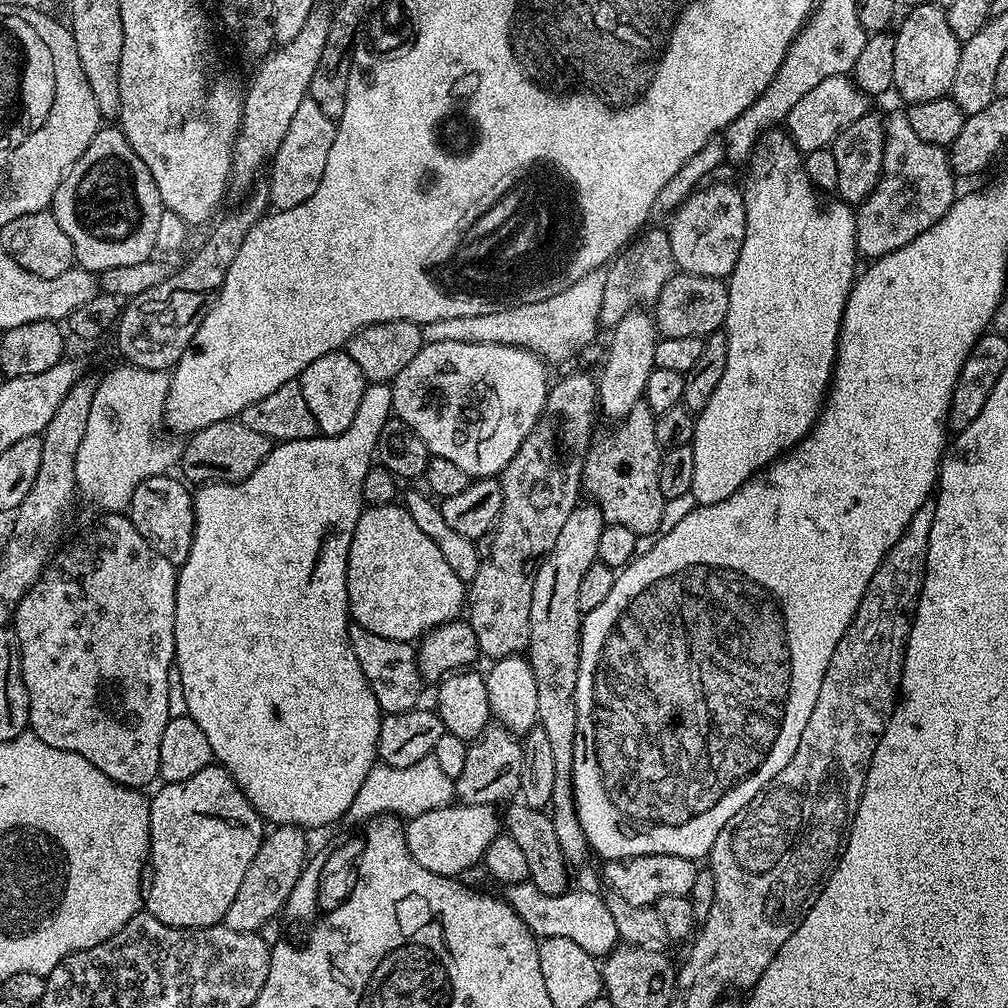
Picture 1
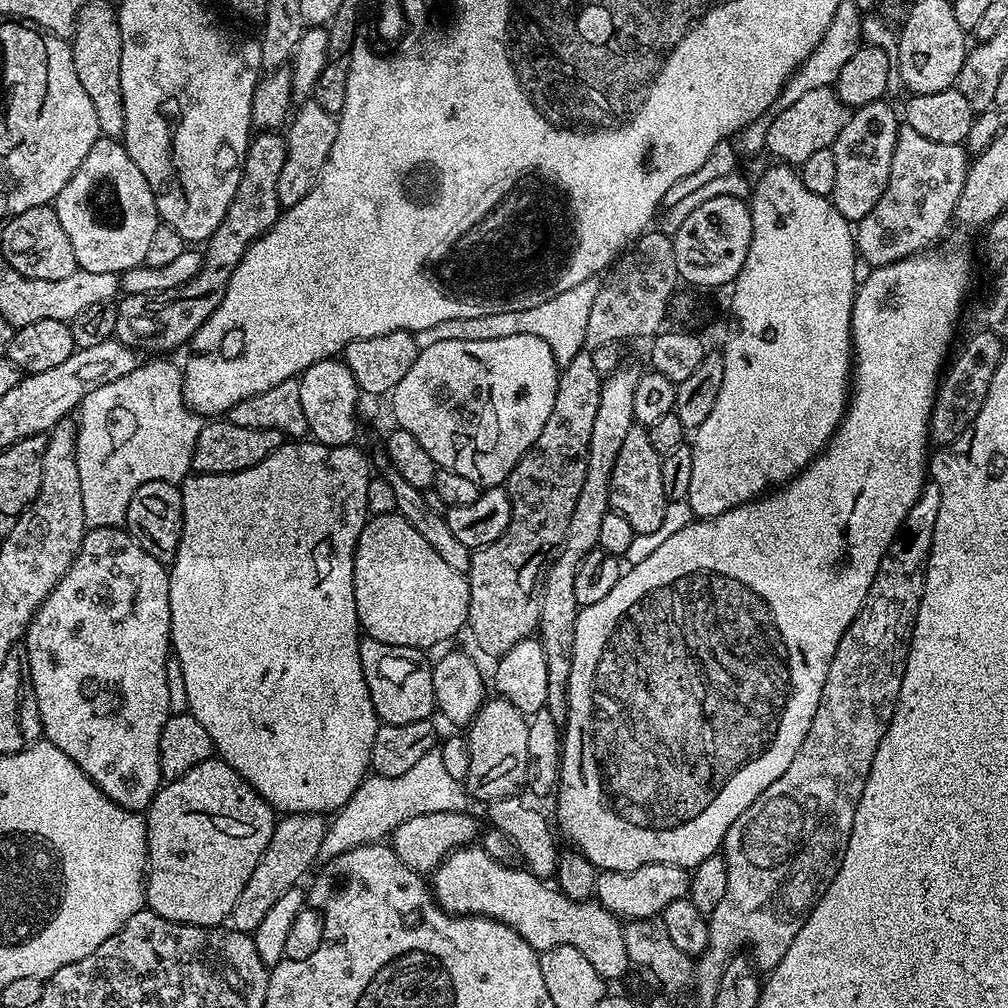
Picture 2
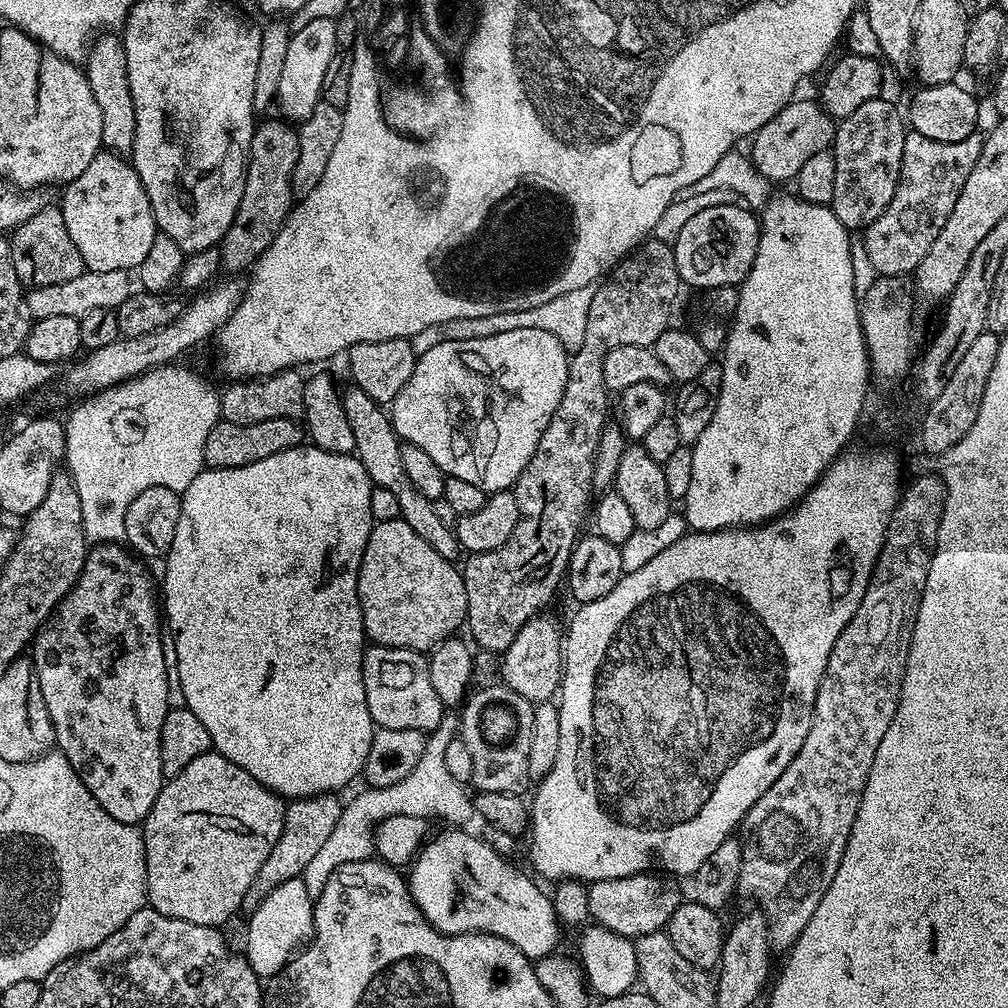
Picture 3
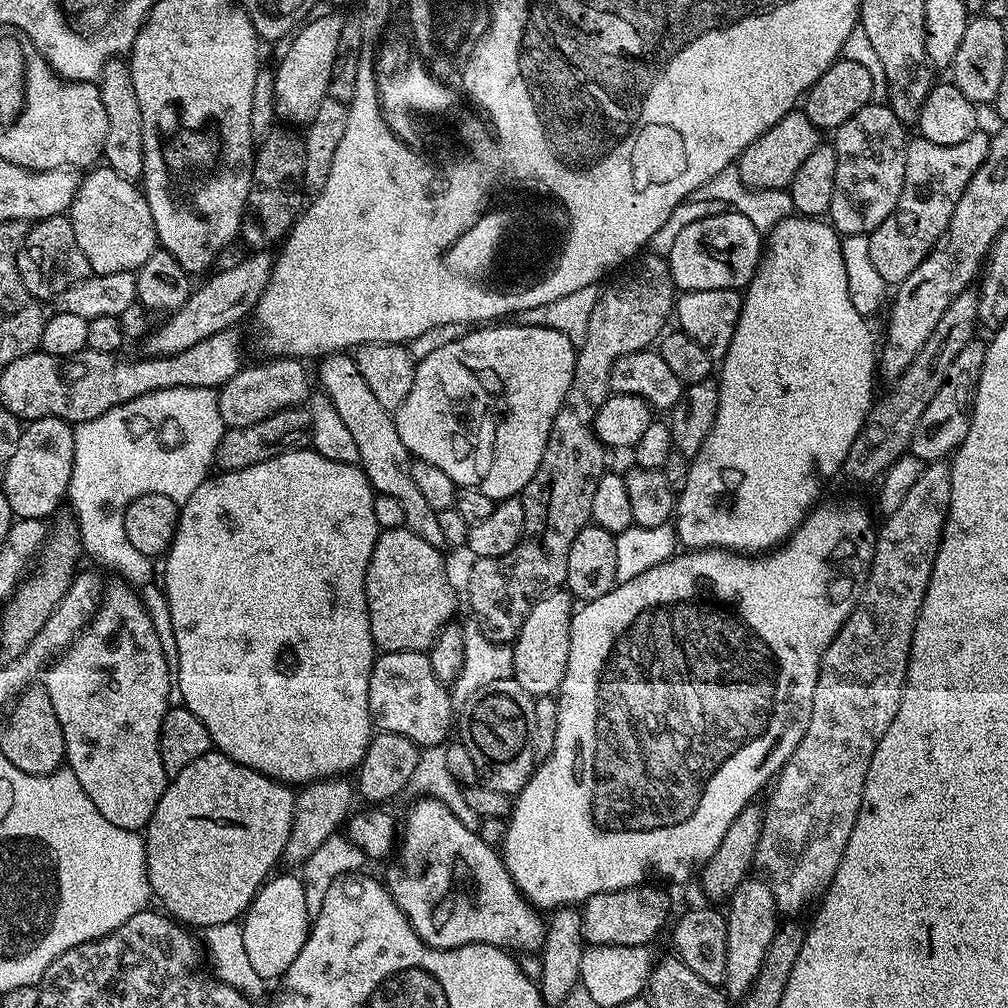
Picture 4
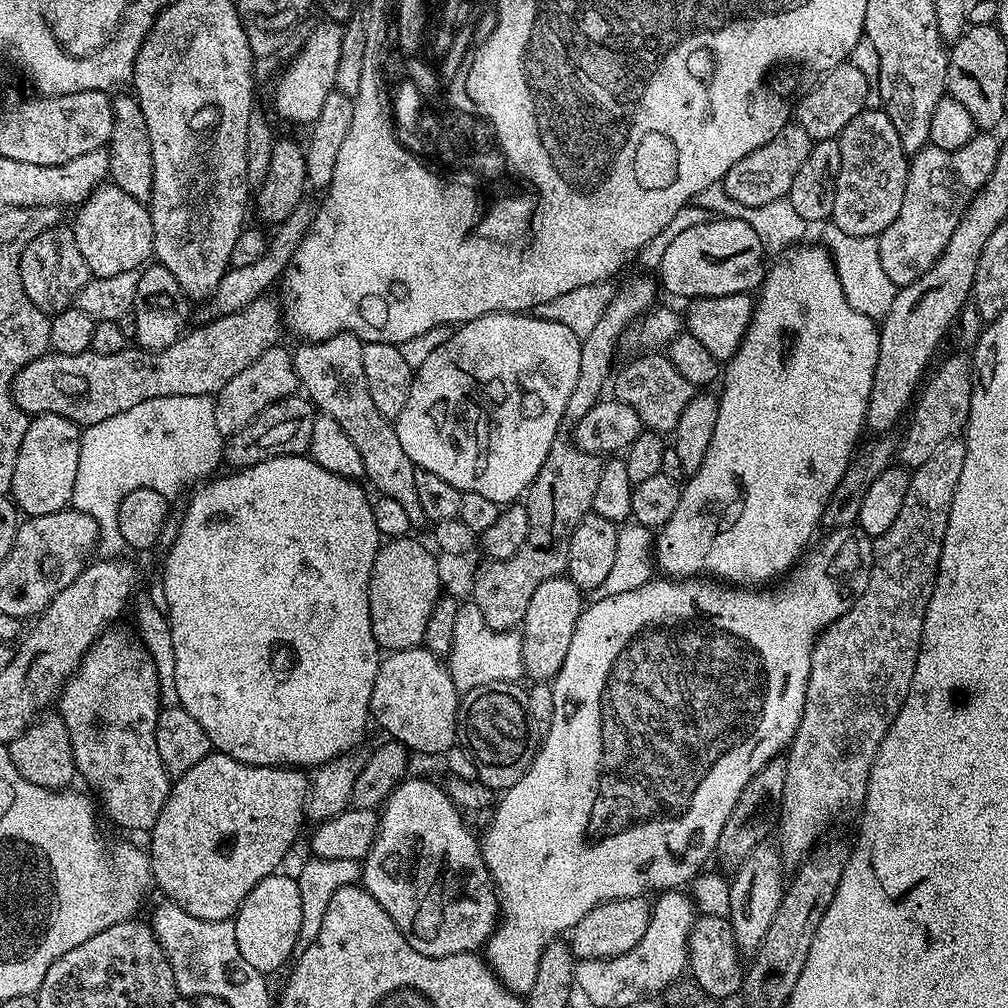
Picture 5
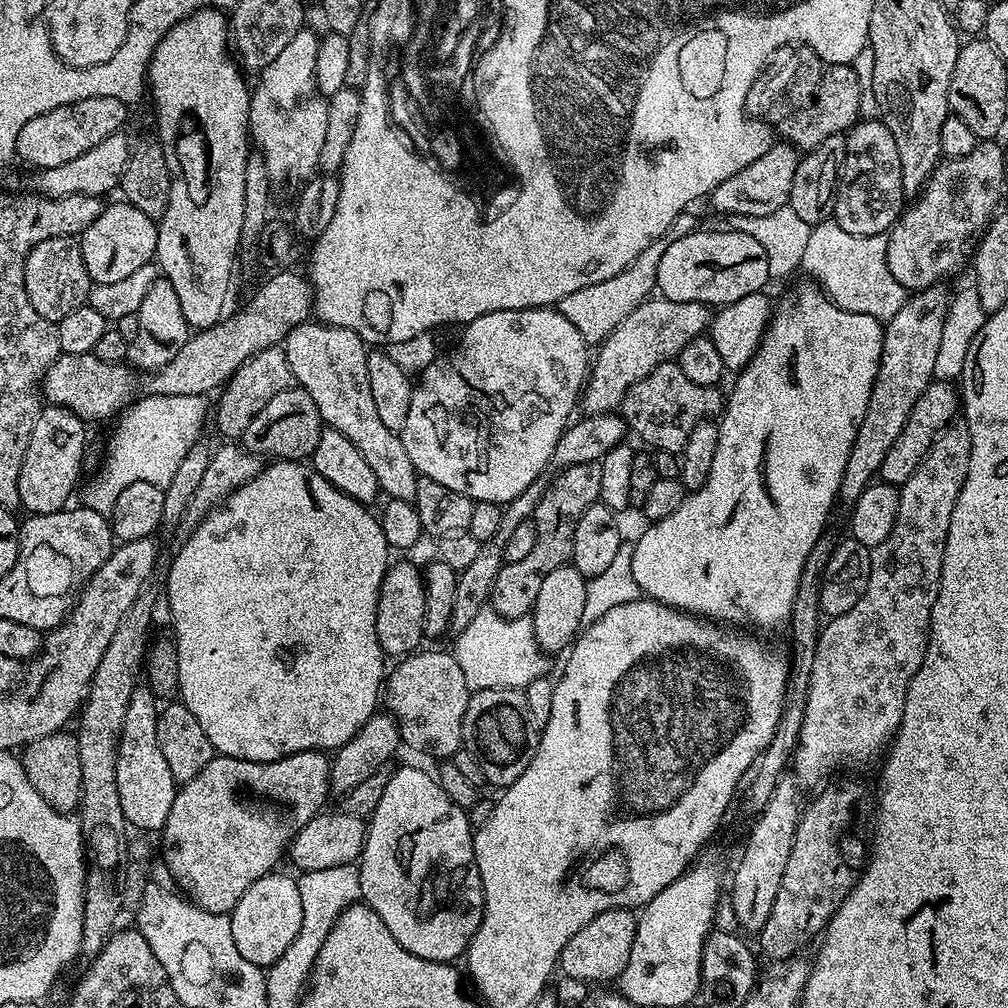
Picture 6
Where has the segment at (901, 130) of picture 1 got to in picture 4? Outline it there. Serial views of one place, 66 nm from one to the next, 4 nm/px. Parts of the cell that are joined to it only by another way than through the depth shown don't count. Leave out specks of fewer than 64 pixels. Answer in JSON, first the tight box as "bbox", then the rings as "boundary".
{"bbox":[868,130,989,286],"boundary":[[[978,130],[958,142],[958,146],[938,146],[938,142],[930,142],[923,138],[914,138],[907,141],[905,150],[905,180],[902,186],[901,197],[897,205],[881,225],[878,225],[868,236],[870,261],[874,264],[875,270],[884,279],[885,285],[899,286],[904,279],[919,266],[930,254],[932,247],[938,242],[938,238],[946,230],[950,222],[950,214],[954,214],[954,206],[958,206],[958,198],[966,190],[970,178],[982,166],[982,162],[988,153],[989,133]]]}

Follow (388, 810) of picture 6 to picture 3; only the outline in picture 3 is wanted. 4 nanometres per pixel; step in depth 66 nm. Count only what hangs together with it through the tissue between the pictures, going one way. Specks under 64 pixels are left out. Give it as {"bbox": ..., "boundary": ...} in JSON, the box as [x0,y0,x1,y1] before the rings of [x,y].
{"bbox":[406,826,562,962],"boundary":[[[456,826],[444,831],[448,832],[433,835],[421,847],[406,872],[408,892],[428,925],[443,936],[485,932],[506,938],[533,962],[553,955],[562,925],[556,918],[551,895],[544,893],[527,871],[515,868],[511,859],[492,850],[479,835],[471,836],[468,830]]]}

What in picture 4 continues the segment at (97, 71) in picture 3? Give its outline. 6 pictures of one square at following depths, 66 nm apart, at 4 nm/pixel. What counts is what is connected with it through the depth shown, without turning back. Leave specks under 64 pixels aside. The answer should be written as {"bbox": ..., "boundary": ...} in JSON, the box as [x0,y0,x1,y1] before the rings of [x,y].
{"bbox":[98,58,144,181],"boundary":[[[113,58],[104,63],[98,77],[98,87],[102,94],[102,107],[106,110],[106,142],[102,160],[122,178],[139,181],[144,174],[142,154],[142,106],[138,106],[138,94],[134,94],[132,69],[123,59]]]}

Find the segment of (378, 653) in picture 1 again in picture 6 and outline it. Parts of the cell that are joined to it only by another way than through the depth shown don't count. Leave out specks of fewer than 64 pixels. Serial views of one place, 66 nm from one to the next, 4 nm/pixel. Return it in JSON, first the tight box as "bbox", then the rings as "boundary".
{"bbox":[386,650,470,758],"boundary":[[[417,650],[401,659],[400,664],[396,669],[389,671],[386,676],[386,704],[388,700],[387,711],[396,720],[396,725],[400,727],[400,738],[405,749],[413,748],[416,752],[421,752],[424,756],[444,756],[440,758],[450,758],[464,743],[462,738],[462,726],[464,725],[464,715],[466,714],[466,706],[468,705],[468,698],[470,691],[466,684],[465,675],[462,674],[462,669],[456,661],[451,651],[446,652],[424,652],[425,650]]]}

